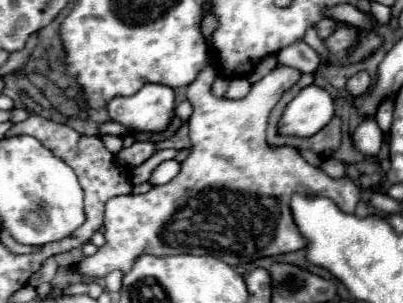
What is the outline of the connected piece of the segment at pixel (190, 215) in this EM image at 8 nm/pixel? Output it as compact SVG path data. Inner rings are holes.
M213 65L201 69L197 79L187 85L187 99L193 105L193 115L189 117L189 139L191 153L181 163L181 173L167 185L153 187L141 195L121 195L111 197L105 205L105 239L107 243L91 257L85 257L77 263L77 271L85 277L105 277L113 269L121 269L127 273L135 255L151 253L151 255L213 255L227 265L245 265L249 261L281 255L289 251L297 251L307 247L307 239L297 229L291 215L291 195L299 193L305 197L327 197L331 199L343 213L353 213L361 193L353 185L351 179L331 179L317 167L311 167L303 161L301 153L295 147L271 147L265 139L267 121L271 109L277 105L281 95L293 87L301 79L301 71L287 65L277 65L269 75L257 81L249 95L239 101L231 101L225 97L217 97L211 91L211 85L218 74Z

